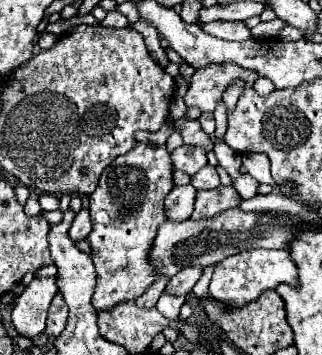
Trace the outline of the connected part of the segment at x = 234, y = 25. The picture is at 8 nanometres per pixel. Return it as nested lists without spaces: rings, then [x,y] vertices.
[[[212,22],[212,24],[206,24],[202,28],[208,34],[218,36],[222,40],[238,40],[238,42],[244,42],[244,40],[250,40],[252,38],[250,28],[244,22]]]

